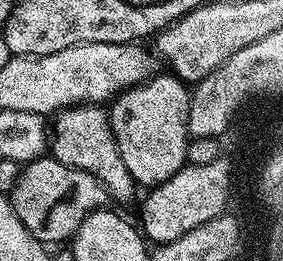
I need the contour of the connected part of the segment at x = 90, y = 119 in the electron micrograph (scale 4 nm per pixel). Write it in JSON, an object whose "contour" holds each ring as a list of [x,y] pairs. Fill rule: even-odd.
{"contour":[[[82,104],[75,108],[65,108],[55,113],[50,124],[50,155],[52,159],[71,168],[90,173],[107,190],[109,197],[120,204],[128,204],[136,196],[136,179],[126,170],[122,154],[118,154],[118,142],[112,133],[108,112],[95,104]]]}

